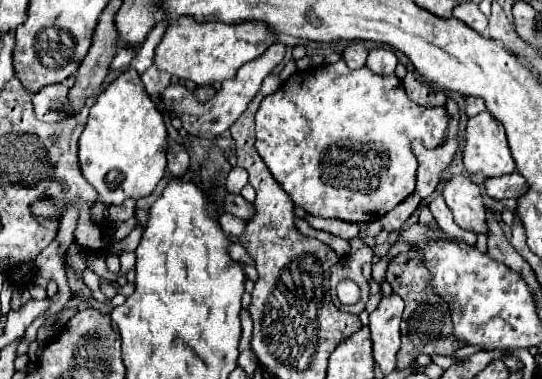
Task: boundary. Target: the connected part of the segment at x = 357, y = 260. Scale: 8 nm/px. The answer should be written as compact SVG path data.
M362 246L358 252L354 252L354 254L338 260L336 268L332 270L332 280L330 280L330 284L336 288L338 282L342 282L342 280L352 280L352 282L356 282L356 284L360 286L360 292L362 292L360 302L356 302L356 304L352 304L352 306L340 304L340 300L338 300L336 294L334 294L334 304L336 304L340 310L350 312L350 314L360 314L360 312L364 310L366 300L368 300L368 280L366 280L364 274L362 274L362 266L368 264L370 260L372 260L372 250L370 250L368 246Z

